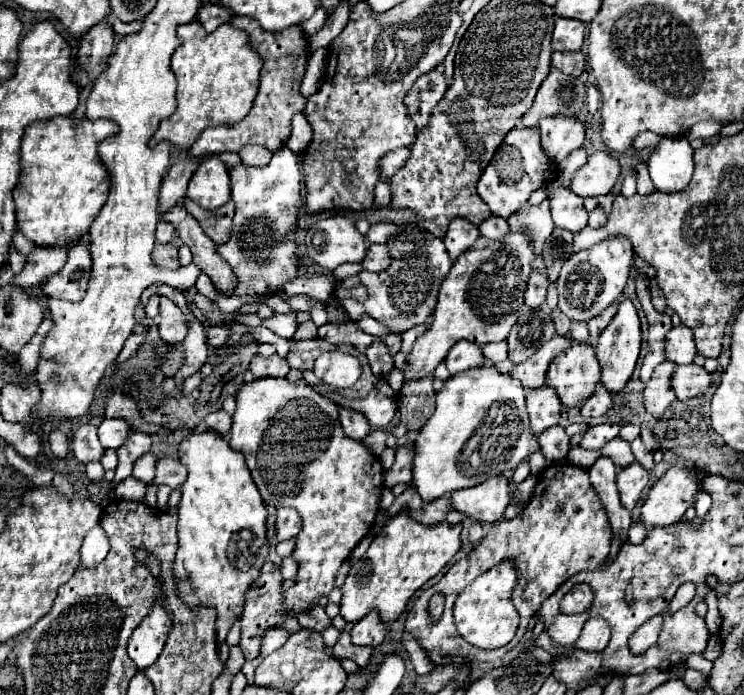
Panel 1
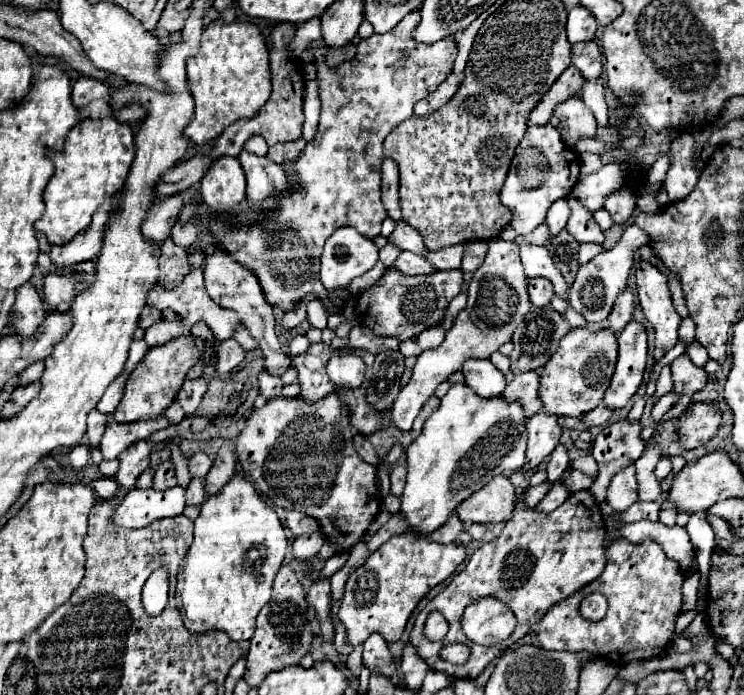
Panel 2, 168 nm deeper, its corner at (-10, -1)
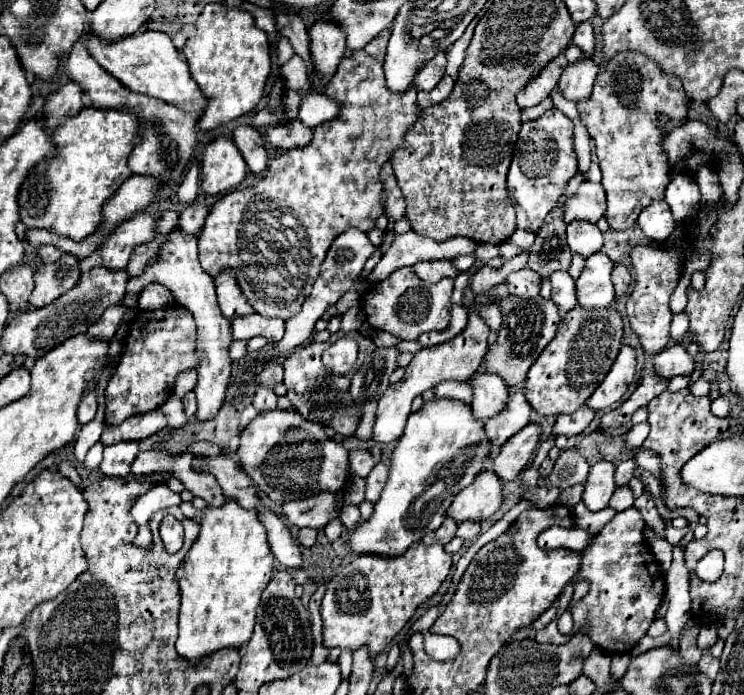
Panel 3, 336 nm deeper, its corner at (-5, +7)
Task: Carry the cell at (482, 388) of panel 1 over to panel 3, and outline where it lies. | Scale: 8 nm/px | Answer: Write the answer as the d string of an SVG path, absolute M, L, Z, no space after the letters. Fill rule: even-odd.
M436 397L426 401L420 411L408 417L404 435L392 453L384 493L374 505L374 515L360 523L352 533L352 551L396 557L402 555L412 543L420 541L428 531L438 529L454 495L474 483L476 475L488 467L490 449L492 441L486 437L484 421L472 415L472 407L468 403L452 397ZM436 483L438 495L432 495L430 489Z

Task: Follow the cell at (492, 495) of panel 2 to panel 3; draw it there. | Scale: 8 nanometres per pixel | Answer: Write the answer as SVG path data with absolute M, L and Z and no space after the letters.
M486 471L482 477L478 477L478 481L474 481L474 485L468 485L462 489L462 493L458 493L458 497L454 497L446 515L458 523L484 521L498 511L502 501L504 495L498 475Z

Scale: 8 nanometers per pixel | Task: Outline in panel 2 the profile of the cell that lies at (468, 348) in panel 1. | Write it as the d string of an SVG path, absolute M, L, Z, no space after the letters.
M469 359L463 367L463 375L465 375L465 383L473 389L473 393L477 393L483 399L501 397L507 385L503 373L489 359L481 359L481 361Z

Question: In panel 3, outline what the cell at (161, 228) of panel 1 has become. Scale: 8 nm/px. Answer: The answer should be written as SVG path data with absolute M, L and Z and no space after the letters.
M192 203L188 205L182 213L180 213L180 219L178 219L178 227L182 233L188 233L188 235L196 235L198 229L202 227L202 221L206 219L206 205L202 203Z

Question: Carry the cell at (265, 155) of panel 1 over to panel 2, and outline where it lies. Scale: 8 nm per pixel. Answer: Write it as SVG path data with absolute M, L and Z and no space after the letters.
M301 137L301 139L295 139L295 141L279 143L279 145L269 147L267 157L269 157L271 161L275 161L275 163L281 165L281 163L285 163L285 161L293 161L293 159L297 159L297 155L303 151L305 145L307 145L307 141L303 141L303 137Z

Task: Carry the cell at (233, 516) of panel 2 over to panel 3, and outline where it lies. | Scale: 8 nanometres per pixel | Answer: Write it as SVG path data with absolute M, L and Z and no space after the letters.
M228 499L220 507L206 507L200 517L200 535L184 557L180 567L180 635L176 641L176 651L188 661L200 661L200 657L210 655L222 647L242 647L250 641L254 629L256 607L260 595L268 585L274 571L274 555L268 545L266 527L258 517L258 511L240 507L238 501Z

